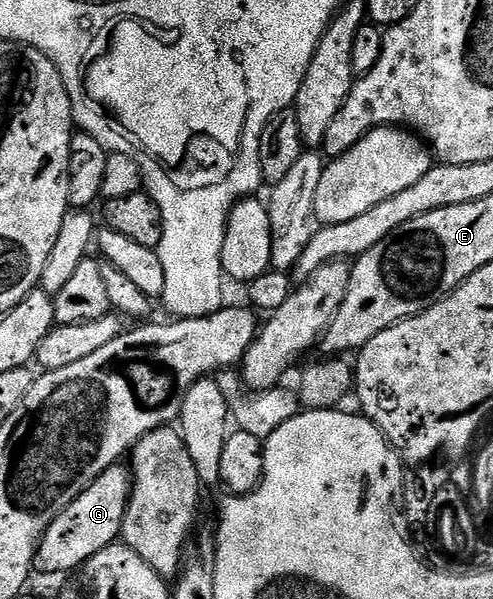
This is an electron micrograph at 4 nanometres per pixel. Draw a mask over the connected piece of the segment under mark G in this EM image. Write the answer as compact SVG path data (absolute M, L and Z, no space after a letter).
M117 463L109 470L105 470L93 481L83 493L76 498L71 505L61 513L45 530L43 540L39 543L39 549L35 555L34 567L43 572L71 572L74 568L82 569L87 561L93 558L105 546L116 543L120 539L123 530L125 510L131 501L131 470L130 467Z

